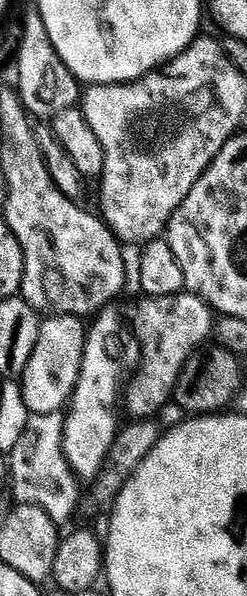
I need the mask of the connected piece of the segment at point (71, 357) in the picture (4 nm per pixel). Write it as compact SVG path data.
M51 315L41 320L42 328L32 357L20 376L23 401L31 415L62 411L74 398L86 348L88 327L77 315Z

